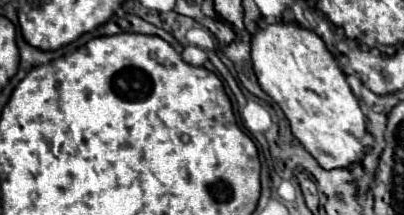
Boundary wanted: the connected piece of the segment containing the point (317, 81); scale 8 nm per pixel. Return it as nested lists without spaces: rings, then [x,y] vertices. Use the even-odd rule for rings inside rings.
[[[296,22],[258,26],[250,40],[250,56],[262,90],[282,108],[292,134],[322,168],[348,168],[362,160],[364,148],[356,136],[366,134],[366,118],[344,72],[312,30]]]

